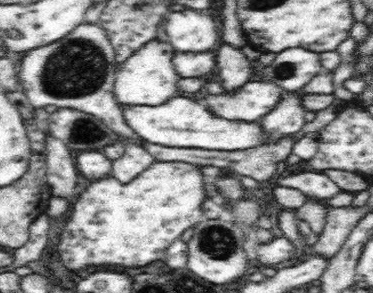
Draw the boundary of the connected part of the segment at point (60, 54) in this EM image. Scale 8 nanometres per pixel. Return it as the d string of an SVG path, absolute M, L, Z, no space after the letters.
M98 22L79 24L64 38L29 50L22 58L20 71L20 89L28 96L34 110L48 108L50 105L59 108L81 110L86 114L93 114L104 121L106 126L122 137L125 142L132 142L145 148L143 138L140 138L131 126L128 126L123 109L115 101L114 74L118 64L114 61L116 53L106 37L106 31Z

